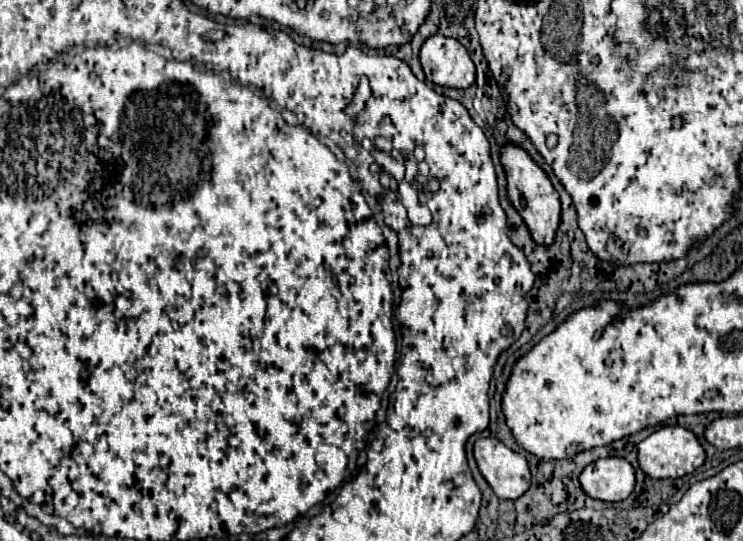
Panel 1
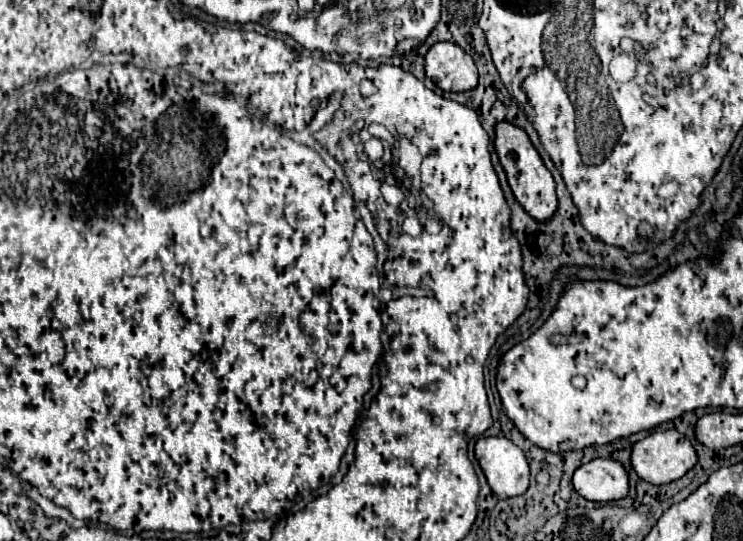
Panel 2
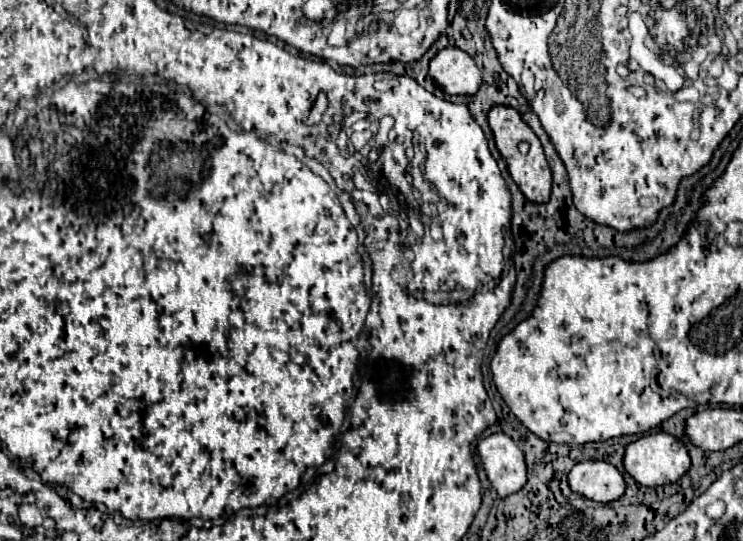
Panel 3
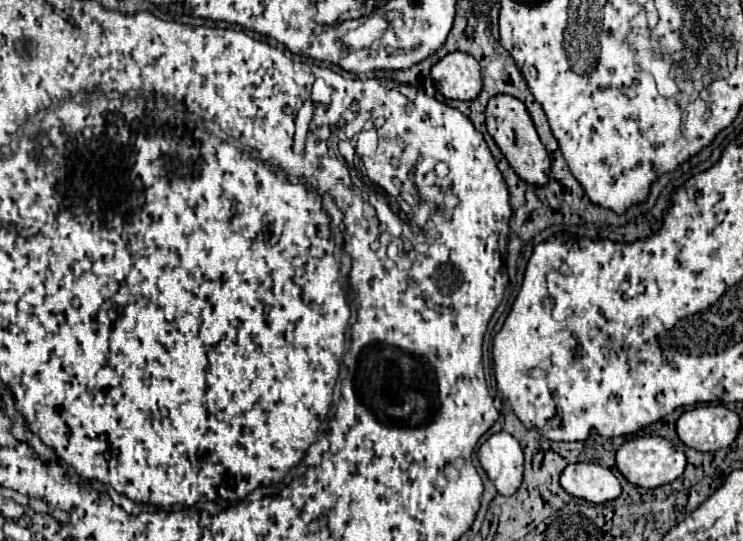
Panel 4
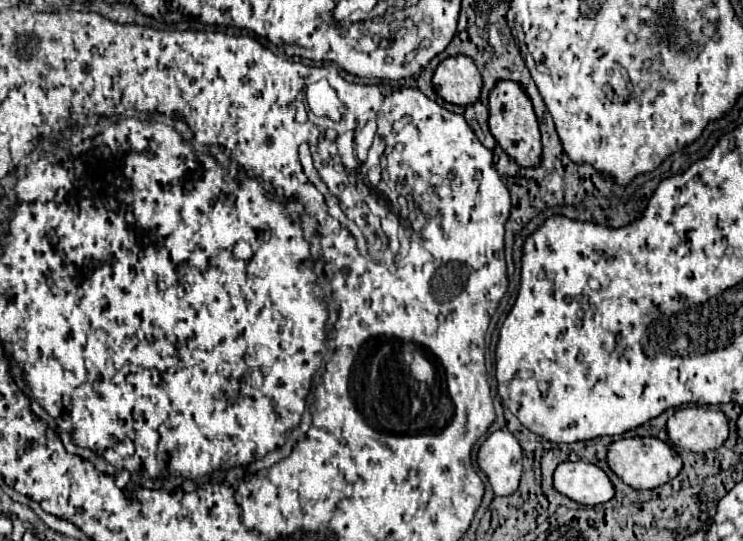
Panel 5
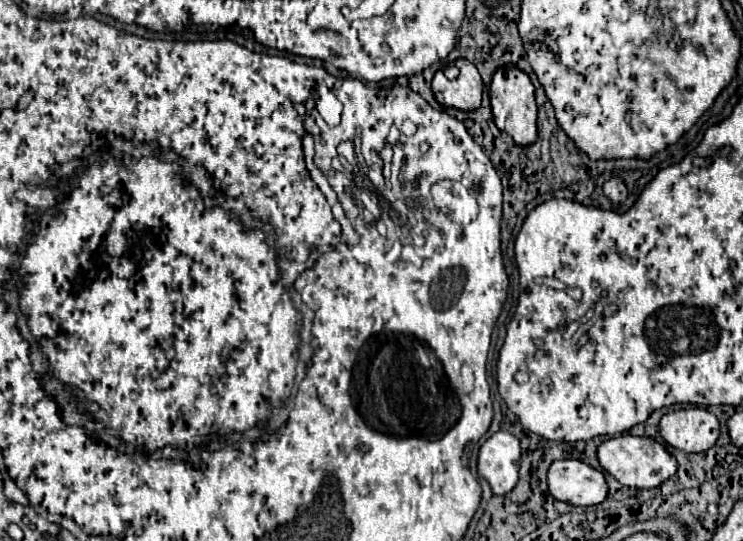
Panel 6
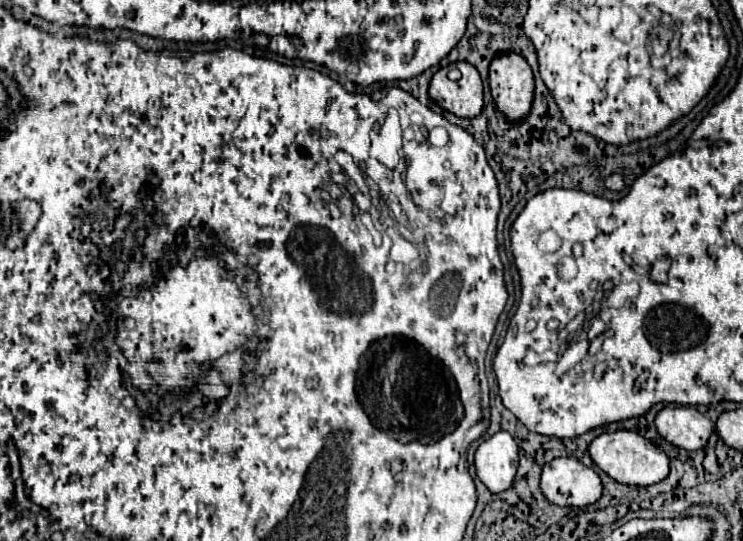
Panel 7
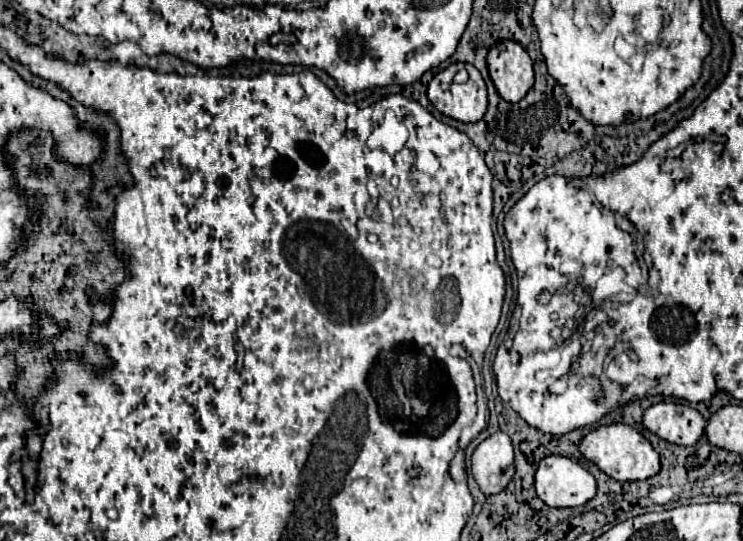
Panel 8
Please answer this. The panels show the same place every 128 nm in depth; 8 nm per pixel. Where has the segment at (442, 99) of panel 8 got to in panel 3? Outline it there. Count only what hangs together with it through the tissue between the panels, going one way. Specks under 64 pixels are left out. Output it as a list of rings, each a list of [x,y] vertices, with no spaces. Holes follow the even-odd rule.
[[[444,48],[430,60],[430,78],[444,94],[476,94],[482,76],[474,60],[458,48]]]

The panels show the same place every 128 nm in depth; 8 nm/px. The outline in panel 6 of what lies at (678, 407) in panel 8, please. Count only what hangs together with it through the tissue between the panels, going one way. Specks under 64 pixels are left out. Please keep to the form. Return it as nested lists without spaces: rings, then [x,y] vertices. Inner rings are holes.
[[[680,408],[660,420],[662,438],[684,452],[706,452],[720,438],[716,414],[702,408]]]

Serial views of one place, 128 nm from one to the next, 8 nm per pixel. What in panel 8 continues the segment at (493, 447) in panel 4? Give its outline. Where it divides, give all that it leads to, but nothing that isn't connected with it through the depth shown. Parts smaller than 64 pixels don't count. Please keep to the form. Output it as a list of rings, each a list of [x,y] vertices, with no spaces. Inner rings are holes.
[[[496,432],[478,444],[472,454],[472,474],[486,496],[508,486],[514,476],[514,448],[508,434]]]

